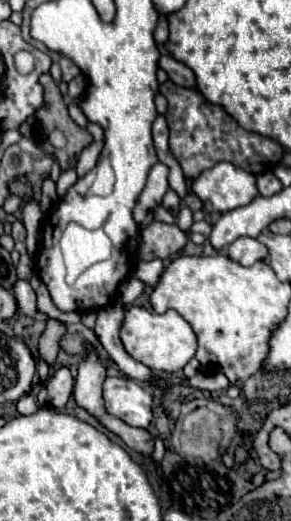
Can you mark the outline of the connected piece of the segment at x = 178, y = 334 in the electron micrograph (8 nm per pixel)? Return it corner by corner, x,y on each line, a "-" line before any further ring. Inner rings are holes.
130,306
124,310
124,322
120,328
120,340
124,350
138,362
146,364
154,372
178,372
196,354
196,336
192,326
174,310
156,314
142,306

